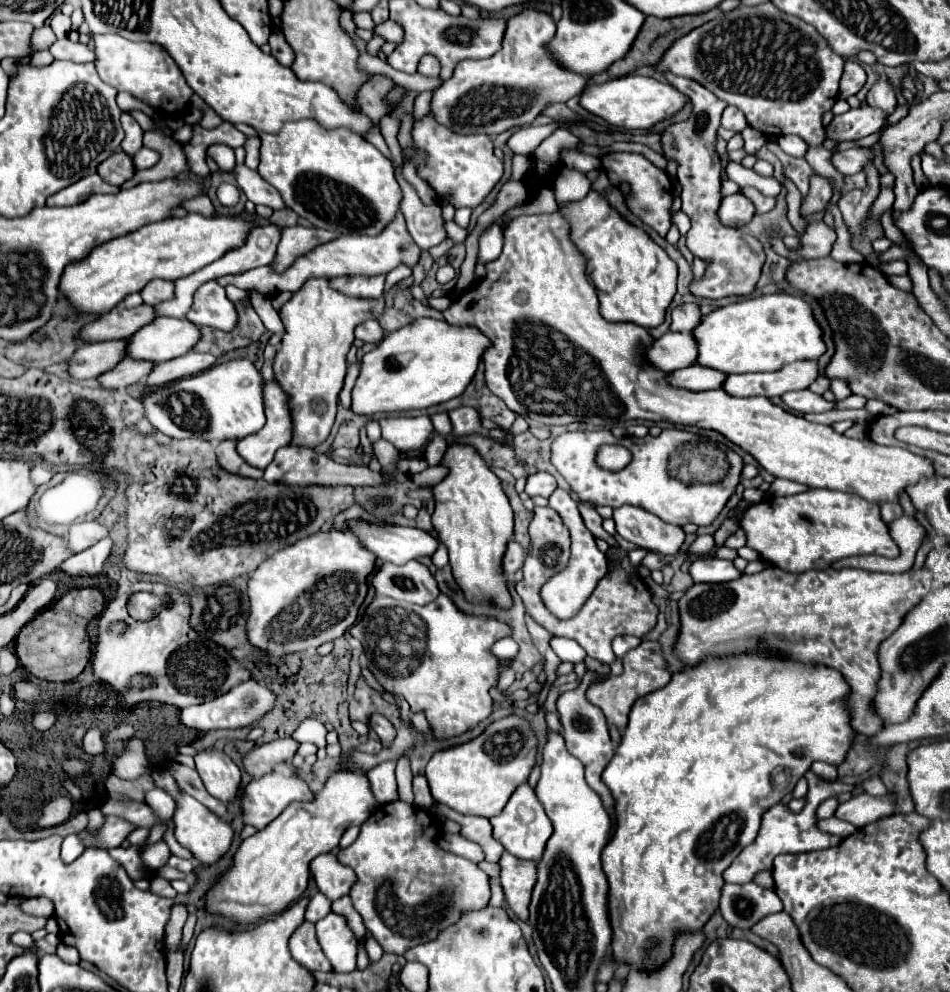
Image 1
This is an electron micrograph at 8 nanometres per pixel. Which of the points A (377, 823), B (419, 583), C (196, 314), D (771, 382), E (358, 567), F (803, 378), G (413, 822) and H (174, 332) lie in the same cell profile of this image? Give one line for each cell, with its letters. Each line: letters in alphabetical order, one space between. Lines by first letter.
A G
B
C
D F
E
H

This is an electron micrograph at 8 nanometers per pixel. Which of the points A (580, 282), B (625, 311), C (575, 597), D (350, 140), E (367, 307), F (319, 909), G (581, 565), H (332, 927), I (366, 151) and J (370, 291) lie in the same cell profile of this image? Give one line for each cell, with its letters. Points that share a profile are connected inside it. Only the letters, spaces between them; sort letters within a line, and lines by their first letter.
A
B
C G
D I
E
F
H
J

